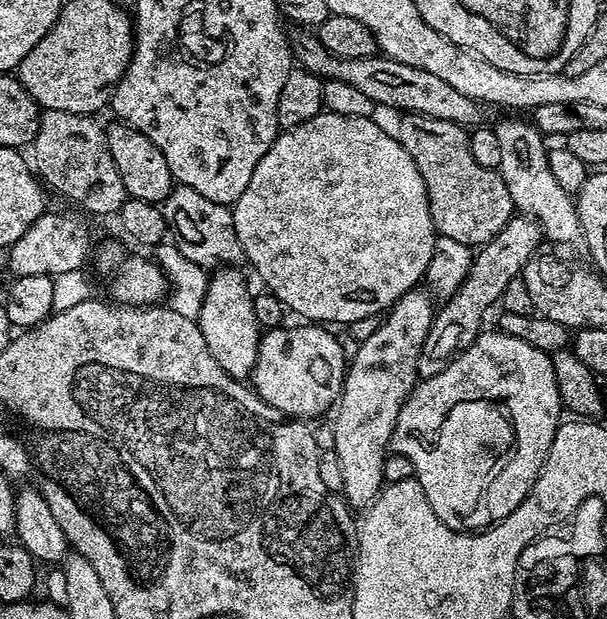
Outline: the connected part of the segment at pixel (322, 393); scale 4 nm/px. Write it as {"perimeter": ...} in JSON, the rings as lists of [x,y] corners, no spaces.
{"perimeter":[[[299,322],[296,328],[287,327],[269,328],[260,335],[255,369],[251,372],[249,380],[255,395],[268,406],[277,409],[288,418],[311,422],[314,416],[323,416],[327,411],[328,415],[336,407],[343,392],[343,379],[347,377],[349,356],[348,353],[347,356],[343,353],[342,342],[331,333],[334,331],[318,323]]]}

